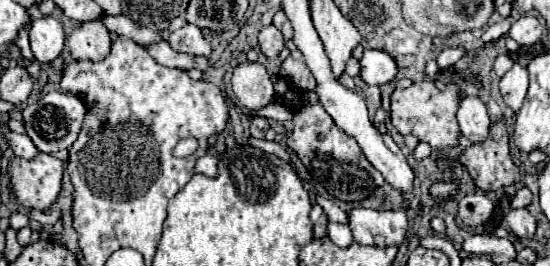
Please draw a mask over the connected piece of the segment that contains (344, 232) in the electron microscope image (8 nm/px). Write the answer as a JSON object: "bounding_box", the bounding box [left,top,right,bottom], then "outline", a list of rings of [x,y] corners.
{"bounding_box":[328,221,352,249],"outline":[[[330,221],[328,223],[328,237],[332,239],[332,243],[336,243],[342,249],[352,245],[352,231],[344,223],[332,223]]]}

